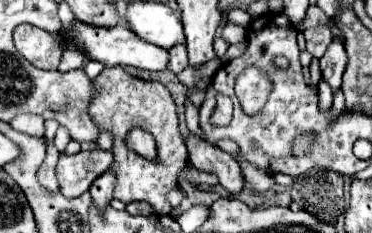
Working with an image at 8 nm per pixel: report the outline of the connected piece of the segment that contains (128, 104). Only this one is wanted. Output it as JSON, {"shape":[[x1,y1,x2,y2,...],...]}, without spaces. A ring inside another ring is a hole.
{"shape":[[106,67,94,83,98,85,98,95,90,103,90,115,92,119,102,127,102,131,114,133,114,171,118,177,114,199,122,203,132,201,146,201,154,207,158,215,170,213,170,203,166,201,166,195,172,191,174,185,178,185,178,173,186,165,186,145,178,129,178,115,174,101,168,93,168,89,158,81,142,81,124,71,124,67],[132,127,144,127,150,131,156,139,158,149,158,161,148,161,140,157,138,153,130,151,124,145,124,137]]}

